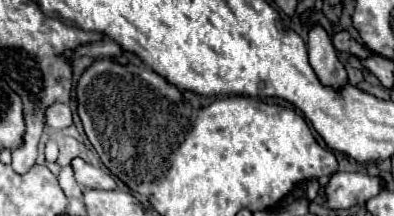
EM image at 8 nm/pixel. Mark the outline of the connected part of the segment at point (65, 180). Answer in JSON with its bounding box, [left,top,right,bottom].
[59,166,83,198]

